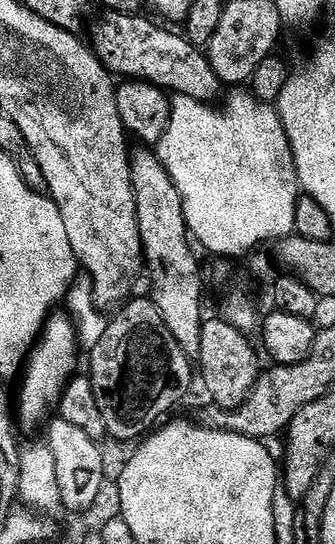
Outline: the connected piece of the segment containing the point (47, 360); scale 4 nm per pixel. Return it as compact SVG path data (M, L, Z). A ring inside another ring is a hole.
M53 314L49 316L44 331L41 332L40 339L36 342L36 347L32 349L26 361L22 379L19 381L19 383L21 382L20 420L26 427L32 428L35 424L40 423L43 425L49 419L48 407L51 404L52 407L59 405L64 388L77 371L76 352L78 353L76 325L67 315Z

